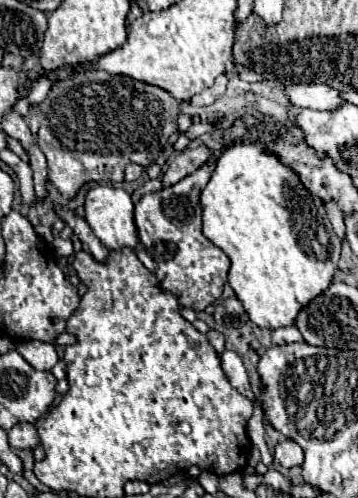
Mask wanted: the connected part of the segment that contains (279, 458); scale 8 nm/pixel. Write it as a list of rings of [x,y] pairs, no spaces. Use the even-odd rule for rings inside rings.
[[[286,440],[286,442],[276,444],[274,458],[284,468],[292,468],[292,466],[302,466],[304,464],[304,452],[294,440]]]

